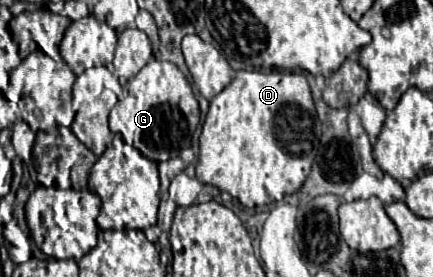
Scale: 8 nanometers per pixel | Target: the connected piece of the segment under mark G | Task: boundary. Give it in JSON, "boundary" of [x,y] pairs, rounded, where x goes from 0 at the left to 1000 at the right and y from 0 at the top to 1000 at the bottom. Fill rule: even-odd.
{"boundary":[[[346,213],[323,264],[296,292],[296,350],[273,365],[254,401],[254,473],[282,487],[296,523],[309,523],[346,581],[388,581],[439,531],[443,487],[462,444],[462,386],[448,329],[420,256],[393,220]]]}

